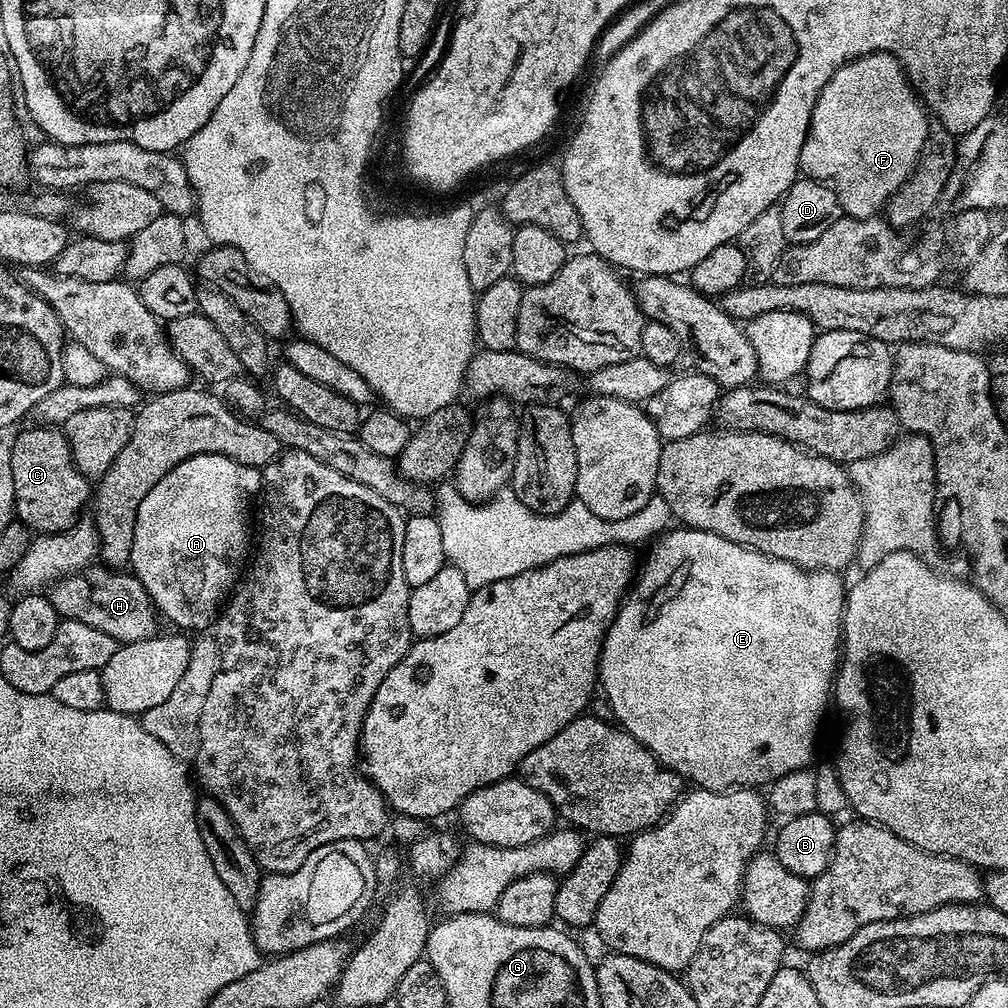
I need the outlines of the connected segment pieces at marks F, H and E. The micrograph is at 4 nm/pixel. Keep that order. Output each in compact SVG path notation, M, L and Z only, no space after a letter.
M888 52L860 56L843 64L822 86L801 144L799 171L807 179L825 184L836 195L836 203L843 215L854 218L877 215L916 169L929 127L925 105L909 84L902 65Z
M89 566L83 572L75 572L56 581L47 589L48 600L54 610L65 620L86 622L102 634L110 634L120 644L148 640L157 635L158 613L155 604L146 594L142 582L124 570L113 570L107 566Z
M676 526L671 530L659 535L655 540L651 541L650 547L647 549L648 557L643 557L642 563L638 568L638 575L635 577L634 586L629 588L624 599L620 602L620 608L616 612L612 625L608 627L608 631L604 634L604 642L600 646L600 662L598 665L598 688L608 699L608 708L613 712L615 723L623 728L625 732L629 732L640 745L652 753L665 768L675 772L677 776L685 781L693 780L693 785L701 788L711 788L713 790L731 790L733 788L746 788L749 786L767 786L772 781L782 778L782 774L790 774L799 768L808 768L811 765L812 755L816 752L816 731L820 728L820 719L824 716L824 707L829 707L830 693L834 688L834 673L838 667L838 641L841 639L840 621L844 613L844 598L846 595L846 584L843 584L841 578L834 572L810 572L800 568L797 564L790 564L785 560L771 560L768 556L761 555L749 548L743 548L722 538L718 534L710 534L709 532L700 532L696 528L687 526Z

